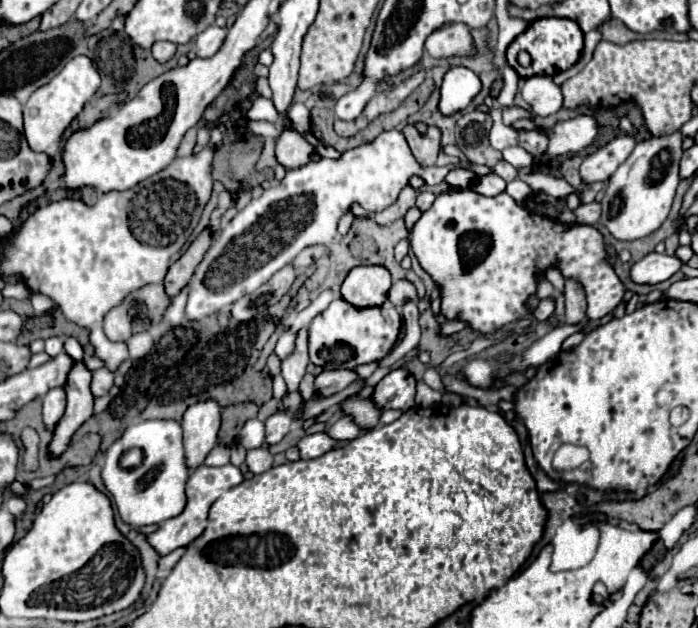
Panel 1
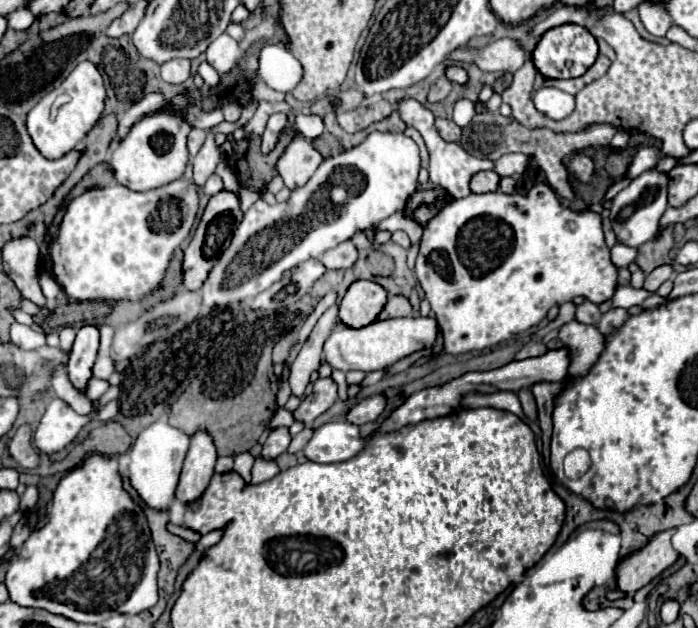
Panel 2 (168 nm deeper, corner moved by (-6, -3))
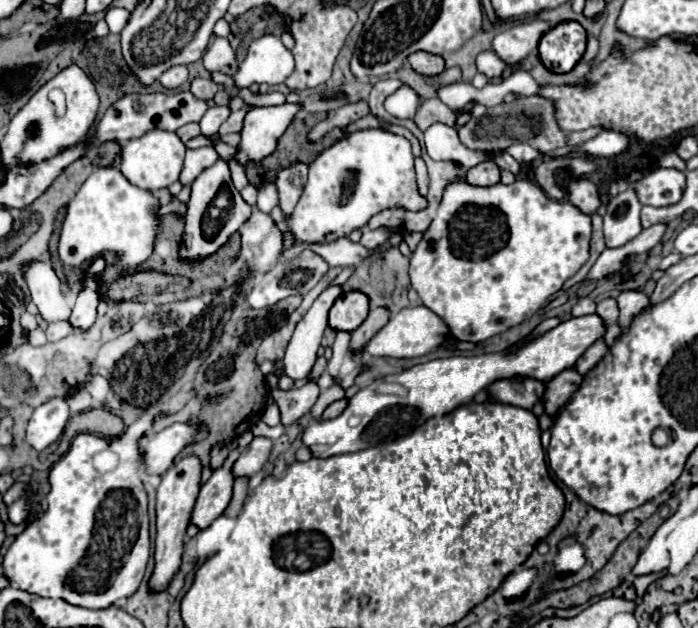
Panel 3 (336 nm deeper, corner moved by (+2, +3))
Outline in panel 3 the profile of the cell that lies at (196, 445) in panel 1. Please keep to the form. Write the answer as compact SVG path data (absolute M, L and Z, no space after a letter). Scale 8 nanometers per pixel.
M186 457L180 463L172 465L164 475L158 487L158 501L156 501L156 553L154 553L154 571L150 575L148 587L154 593L160 589L168 589L168 581L178 573L182 553L184 553L184 535L190 523L190 513L194 509L198 491L200 491L200 473L202 465L198 457Z

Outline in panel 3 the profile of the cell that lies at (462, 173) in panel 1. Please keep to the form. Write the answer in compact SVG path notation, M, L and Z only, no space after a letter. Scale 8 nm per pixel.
M492 159L482 161L476 167L466 171L466 181L470 185L482 185L482 187L496 185L496 183L500 183L500 169Z

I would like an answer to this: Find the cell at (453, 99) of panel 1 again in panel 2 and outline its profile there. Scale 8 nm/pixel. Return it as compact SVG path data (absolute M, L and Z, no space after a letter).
M452 65L446 69L446 77L452 81L452 83L458 83L458 85L466 85L468 83L468 73L464 67L458 67L458 65Z

